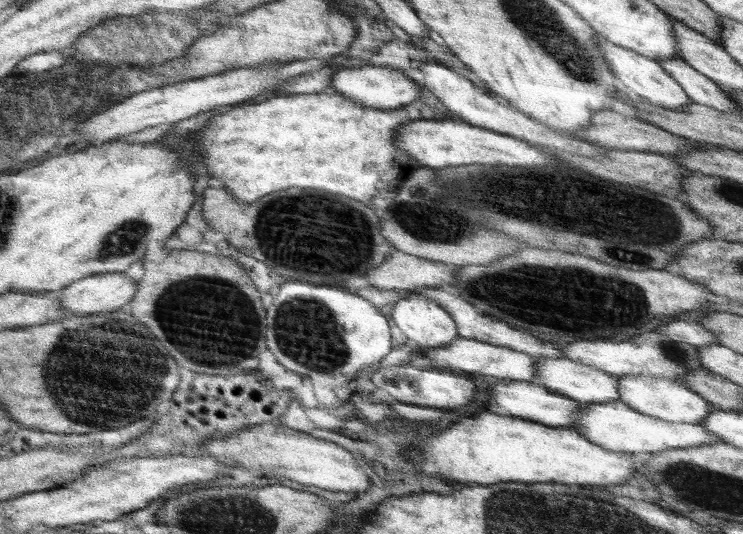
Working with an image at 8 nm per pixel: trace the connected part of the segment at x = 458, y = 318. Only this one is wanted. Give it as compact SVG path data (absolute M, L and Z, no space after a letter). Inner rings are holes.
M430 288L430 290L420 290L420 294L424 294L424 297L428 296L429 300L434 300L439 306L447 312L447 314L454 320L458 329L458 335L466 339L474 339L480 342L486 342L488 344L494 344L494 346L506 347L519 352L524 352L532 356L534 359L558 359L565 358L564 352L560 351L560 348L556 348L554 344L550 342L542 342L538 338L534 338L532 334L528 332L523 333L508 326L504 322L492 322L490 318L484 318L480 316L472 304L456 298L454 294L446 294L444 292L446 288Z

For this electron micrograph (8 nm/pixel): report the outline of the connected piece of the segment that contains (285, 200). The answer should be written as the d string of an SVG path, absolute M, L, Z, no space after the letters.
M208 188L203 196L202 214L211 230L226 235L228 244L264 262L270 270L284 278L308 280L310 284L348 286L348 290L356 292L360 288L358 280L364 278L370 268L378 268L395 251L394 245L380 233L380 216L364 202L314 188L290 188L286 192L272 192L272 196L263 198L255 203L242 203L224 188Z

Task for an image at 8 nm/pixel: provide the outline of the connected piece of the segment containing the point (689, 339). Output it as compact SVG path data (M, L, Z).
M674 318L671 322L662 324L660 328L656 329L659 334L664 334L674 340L682 341L684 343L693 344L696 346L710 346L710 344L718 344L718 339L714 332L705 330L697 322L682 322Z

